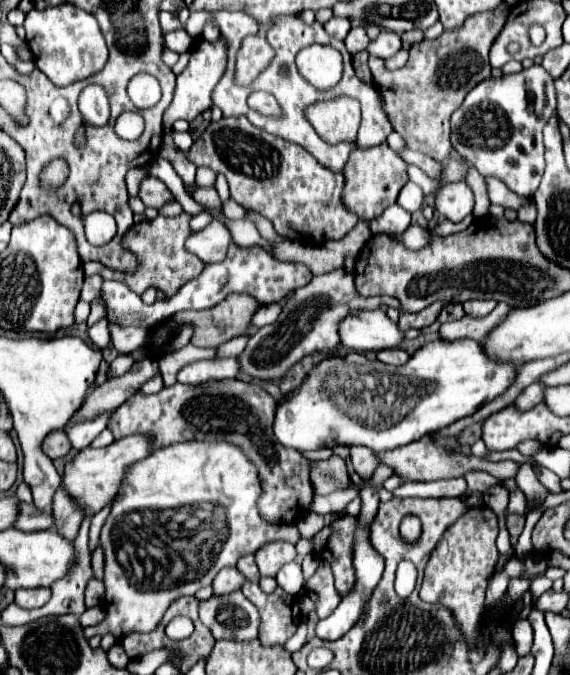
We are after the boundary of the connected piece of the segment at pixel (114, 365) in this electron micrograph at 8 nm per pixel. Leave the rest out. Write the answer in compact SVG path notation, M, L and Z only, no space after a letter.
M118 355L112 363L110 363L110 367L108 367L108 379L116 379L116 377L120 377L120 375L124 375L130 367L132 367L132 357L130 355Z

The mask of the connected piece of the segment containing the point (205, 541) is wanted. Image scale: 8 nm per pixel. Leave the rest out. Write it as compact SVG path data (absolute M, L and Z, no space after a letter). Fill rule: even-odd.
M186 441L186 443L176 443L176 445L168 445L168 447L162 447L158 451L154 451L150 457L146 457L146 461L140 461L138 465L134 465L134 469L130 469L130 477L126 477L126 481L122 483L122 489L118 493L118 497L112 501L112 511L102 527L102 535L100 535L100 541L104 543L104 578L103 583L105 587L104 601L106 601L106 615L102 623L96 626L85 627L83 629L84 637L90 639L94 635L106 635L106 631L110 631L112 635L116 637L124 637L126 633L132 633L132 631L152 631L158 621L162 619L164 611L168 609L170 601L174 601L176 597L182 597L182 595L194 595L200 587L202 587L202 573L206 573L206 569L210 569L210 583L212 579L216 577L216 573L226 567L226 565L236 565L236 561L242 557L242 555L248 555L248 553L256 553L258 547L262 547L264 543L268 541L276 541L276 539L286 539L286 541L292 541L296 543L300 539L300 533L294 525L282 525L282 523L270 523L266 521L260 511L258 511L258 499L262 495L262 485L260 485L260 479L258 479L258 469L256 465L246 457L246 453L242 451L242 447L234 445L234 443L226 443L226 441ZM132 583L150 583L150 585L158 585L158 587L148 587L148 589L134 589Z

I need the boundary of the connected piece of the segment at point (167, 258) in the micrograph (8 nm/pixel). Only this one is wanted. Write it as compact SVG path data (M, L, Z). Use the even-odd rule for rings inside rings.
M182 211L180 215L176 217L164 217L164 215L158 215L156 219L152 221L142 221L142 223L136 223L132 225L120 245L126 245L126 249L130 249L134 255L136 255L136 261L138 261L138 267L136 267L136 273L122 273L122 271L106 271L104 275L114 275L114 279L120 279L120 281L126 281L126 285L130 285L130 289L134 293L144 293L146 289L154 287L156 291L164 293L164 297L172 297L186 281L192 281L194 277L198 277L204 269L204 263L192 255L188 249L186 249L186 239L192 235L192 229L190 229L190 219L192 215Z

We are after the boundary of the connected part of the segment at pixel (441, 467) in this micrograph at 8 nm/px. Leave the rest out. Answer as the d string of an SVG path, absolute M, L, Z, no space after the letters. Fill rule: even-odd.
M424 435L418 441L412 441L404 447L392 449L392 451L382 451L374 453L380 465L388 465L394 469L394 475L402 477L404 481L438 481L438 479L452 479L452 477L464 477L468 471L486 471L490 475L496 475L498 479L510 479L518 471L518 463L514 461L500 461L492 463L476 455L464 455L460 451L452 451L446 445L438 445L430 435Z

